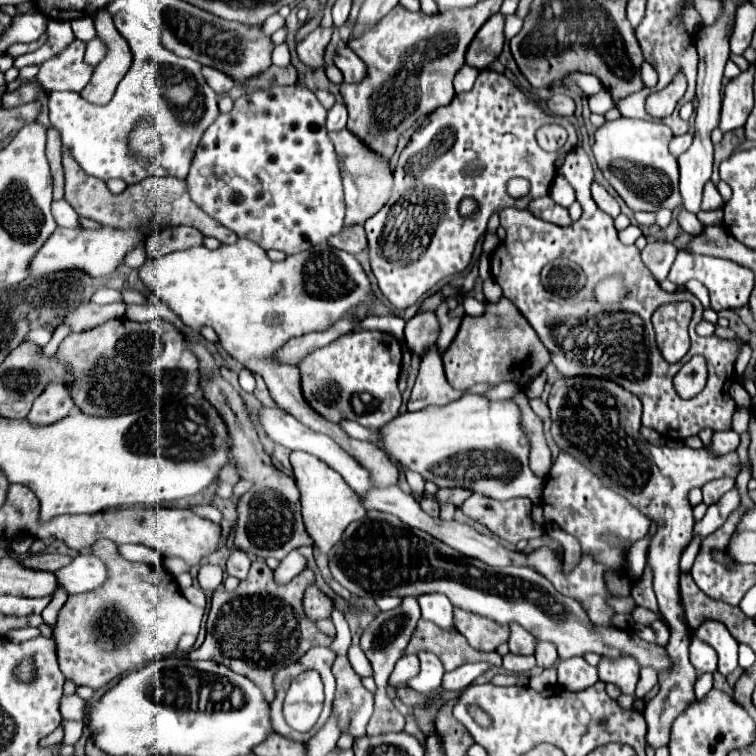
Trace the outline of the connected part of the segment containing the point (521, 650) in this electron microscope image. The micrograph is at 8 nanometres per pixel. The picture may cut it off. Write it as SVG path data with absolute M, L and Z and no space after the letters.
M510 624L510 640L508 640L508 646L510 646L510 652L512 654L534 654L534 648L536 648L536 638L526 632L524 628L518 628L518 624Z

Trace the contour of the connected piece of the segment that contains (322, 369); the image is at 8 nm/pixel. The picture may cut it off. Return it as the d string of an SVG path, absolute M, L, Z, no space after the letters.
M378 330L352 332L350 336L342 336L332 344L314 350L302 360L302 392L310 406L326 420L354 420L360 426L378 430L398 416L402 404L396 384L400 364L402 348L394 336Z

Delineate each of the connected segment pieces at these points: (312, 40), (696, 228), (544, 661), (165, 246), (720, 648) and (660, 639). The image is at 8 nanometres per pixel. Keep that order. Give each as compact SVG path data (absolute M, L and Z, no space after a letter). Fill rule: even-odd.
M322 26L306 34L298 44L300 60L312 68L324 66L324 50L330 42L330 36L332 36L332 28L322 28Z
M682 210L680 216L678 216L678 222L680 226L690 234L690 236L700 236L704 232L704 224L696 218L696 214L688 212L688 210Z
M538 640L538 648L536 648L534 656L536 656L540 668L552 668L558 662L558 654L556 654L554 644L546 644L542 640Z
M174 226L162 230L158 236L150 236L146 242L146 256L148 258L162 258L176 250L186 250L192 246L200 246L204 236L192 226Z
M704 620L696 628L696 636L710 644L718 654L718 672L728 676L738 666L738 642L728 632L728 628L718 620Z
M656 620L656 622L652 624L652 630L656 632L656 644L658 644L658 646L666 646L666 644L668 644L668 636L670 636L668 626L666 626L662 620Z

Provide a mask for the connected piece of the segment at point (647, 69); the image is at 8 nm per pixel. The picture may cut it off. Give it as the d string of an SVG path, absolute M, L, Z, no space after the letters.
M642 62L642 66L640 66L640 78L642 78L642 84L644 84L646 88L656 86L656 80L658 80L654 68L652 68L648 62Z

